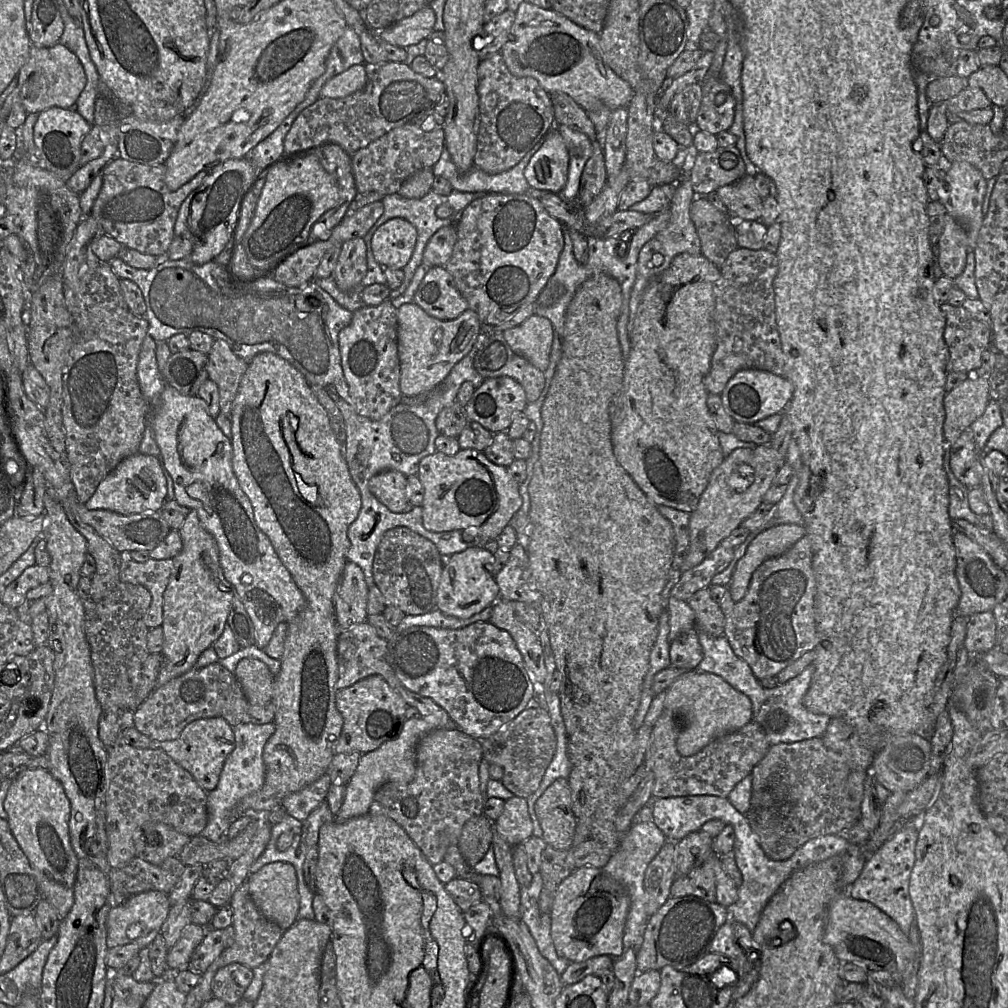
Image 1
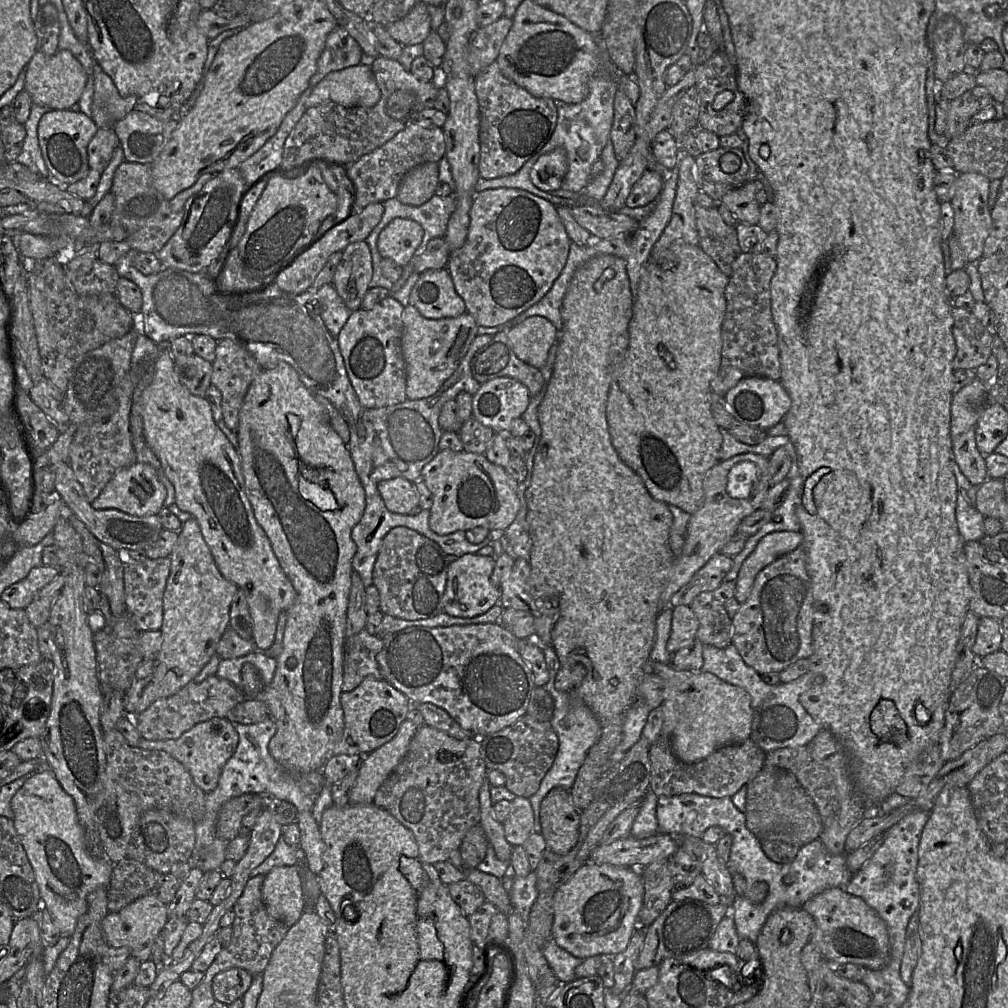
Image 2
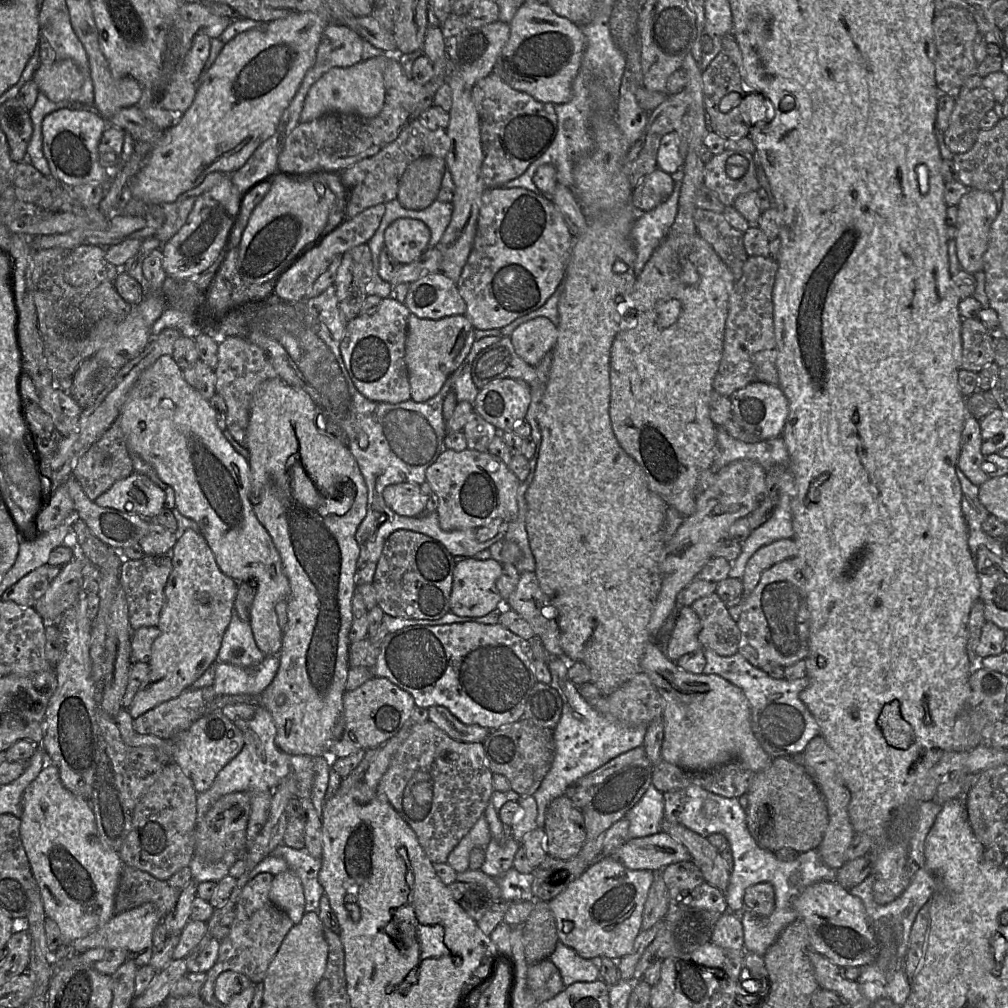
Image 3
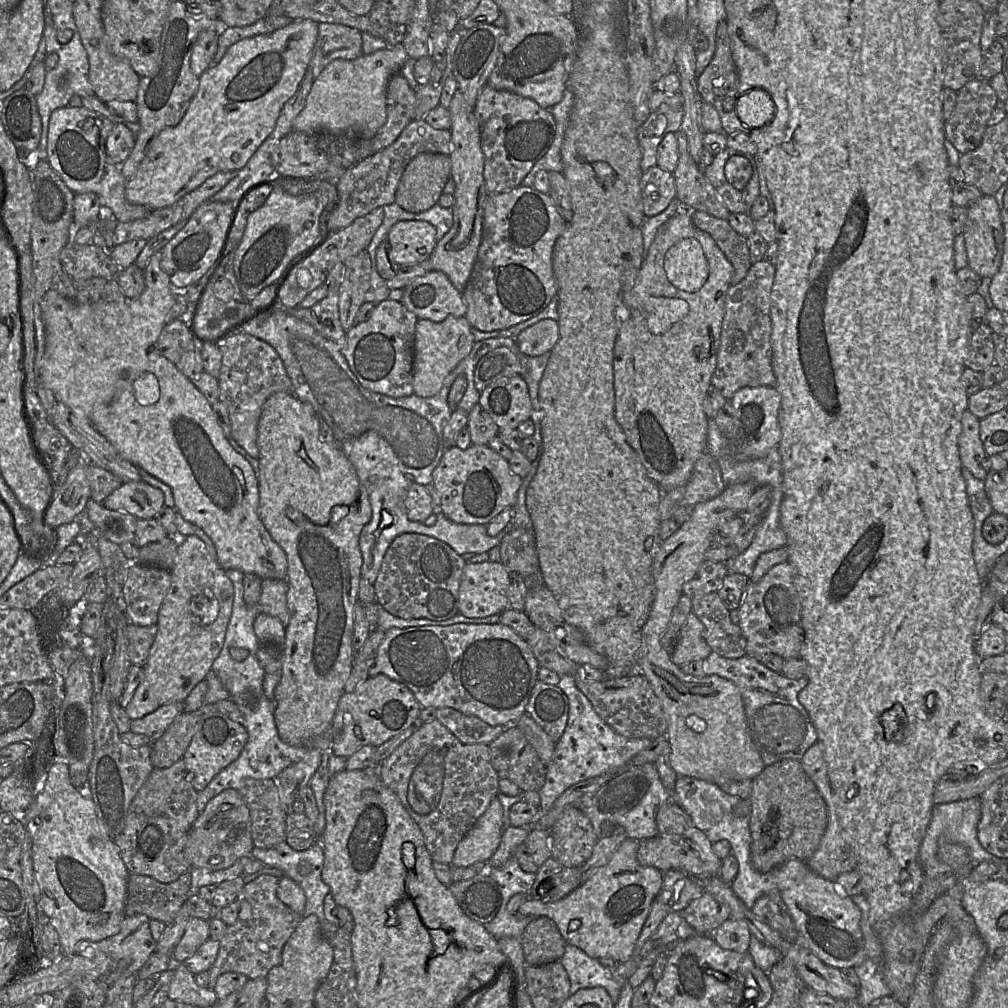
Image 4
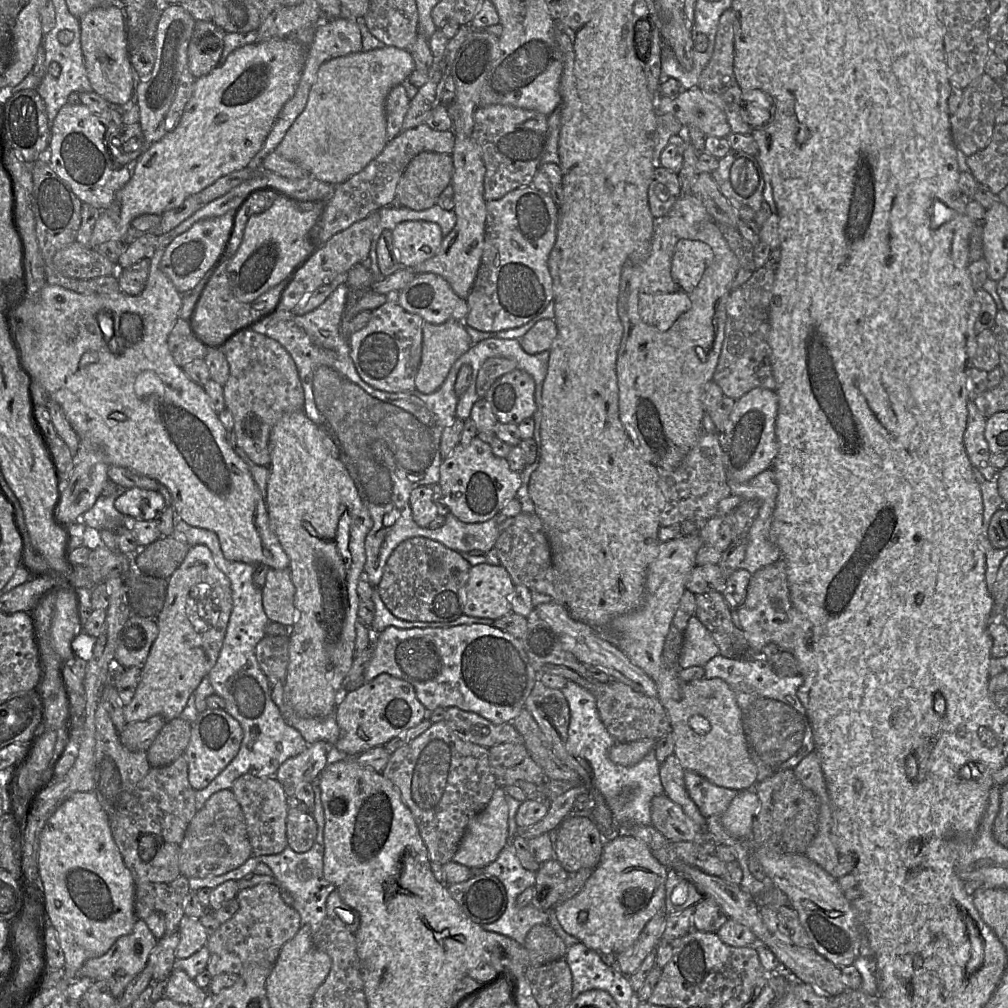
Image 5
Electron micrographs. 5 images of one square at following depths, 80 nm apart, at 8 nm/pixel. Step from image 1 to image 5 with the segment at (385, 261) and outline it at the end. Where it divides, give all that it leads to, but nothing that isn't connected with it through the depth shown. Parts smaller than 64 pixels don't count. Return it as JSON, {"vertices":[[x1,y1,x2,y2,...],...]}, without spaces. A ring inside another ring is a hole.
{"vertices":[[404,221,392,230,397,260,406,268,414,268,435,256,443,238,441,227,434,222]]}

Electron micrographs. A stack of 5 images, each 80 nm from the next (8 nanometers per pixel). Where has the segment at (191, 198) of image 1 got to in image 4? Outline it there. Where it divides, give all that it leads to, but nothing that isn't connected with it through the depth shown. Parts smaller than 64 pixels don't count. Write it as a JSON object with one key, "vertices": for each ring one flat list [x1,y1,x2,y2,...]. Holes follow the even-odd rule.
{"vertices":[[209,200,201,204,186,225,162,249,161,268,170,278,175,291,184,291,196,284,215,263,226,245,233,221,233,202]]}

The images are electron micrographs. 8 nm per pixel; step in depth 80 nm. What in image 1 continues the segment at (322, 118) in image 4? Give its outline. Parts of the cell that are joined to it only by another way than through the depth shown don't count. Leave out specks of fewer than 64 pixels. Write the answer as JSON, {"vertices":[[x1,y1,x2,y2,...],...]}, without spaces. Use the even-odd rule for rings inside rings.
{"vertices":[[357,64,328,80,320,91,320,97,344,98,362,90,367,84,365,66]]}

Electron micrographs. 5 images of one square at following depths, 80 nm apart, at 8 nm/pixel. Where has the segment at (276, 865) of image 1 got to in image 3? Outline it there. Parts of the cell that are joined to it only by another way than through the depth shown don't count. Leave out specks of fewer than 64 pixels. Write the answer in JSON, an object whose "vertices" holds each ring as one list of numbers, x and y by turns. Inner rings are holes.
{"vertices":[[288,869,273,877,269,898,289,916,294,925,301,921,305,913,304,889,294,872]]}

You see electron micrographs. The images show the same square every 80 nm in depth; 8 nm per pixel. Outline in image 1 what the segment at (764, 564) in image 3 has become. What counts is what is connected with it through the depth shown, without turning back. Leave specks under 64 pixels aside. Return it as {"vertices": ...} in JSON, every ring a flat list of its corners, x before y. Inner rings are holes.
{"vertices":[[778,524,757,534,733,571,728,586,732,600,738,602,744,597,753,572,763,561,782,555,805,534,801,524]]}

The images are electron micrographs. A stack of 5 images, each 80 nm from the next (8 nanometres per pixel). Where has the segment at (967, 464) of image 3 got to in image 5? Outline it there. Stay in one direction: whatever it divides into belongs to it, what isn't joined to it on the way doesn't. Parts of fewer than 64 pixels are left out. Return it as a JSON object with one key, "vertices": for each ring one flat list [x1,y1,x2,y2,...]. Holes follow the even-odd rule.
{"vertices":[[971,399,968,403,967,426,963,437,964,446,972,466,987,480,995,480,999,469,989,461,991,452,984,434,985,425,986,418]]}

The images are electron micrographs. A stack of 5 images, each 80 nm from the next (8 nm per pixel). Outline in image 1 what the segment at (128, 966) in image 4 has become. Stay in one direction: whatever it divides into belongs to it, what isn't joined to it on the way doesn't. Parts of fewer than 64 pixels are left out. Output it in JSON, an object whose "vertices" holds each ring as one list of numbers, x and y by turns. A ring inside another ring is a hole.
{"vertices":[[154,890,137,894,126,902,115,905,110,910,106,921,107,947,110,949,134,943,146,950,161,934,161,927,168,917,170,908,169,895]]}

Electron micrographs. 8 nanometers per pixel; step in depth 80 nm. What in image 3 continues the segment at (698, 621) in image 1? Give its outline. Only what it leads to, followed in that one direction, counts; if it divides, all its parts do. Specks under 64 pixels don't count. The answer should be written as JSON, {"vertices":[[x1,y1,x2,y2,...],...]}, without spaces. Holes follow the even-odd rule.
{"vertices":[[716,592,695,600,690,607,701,622,698,639,703,649,710,649,721,656,738,652,739,628]]}

